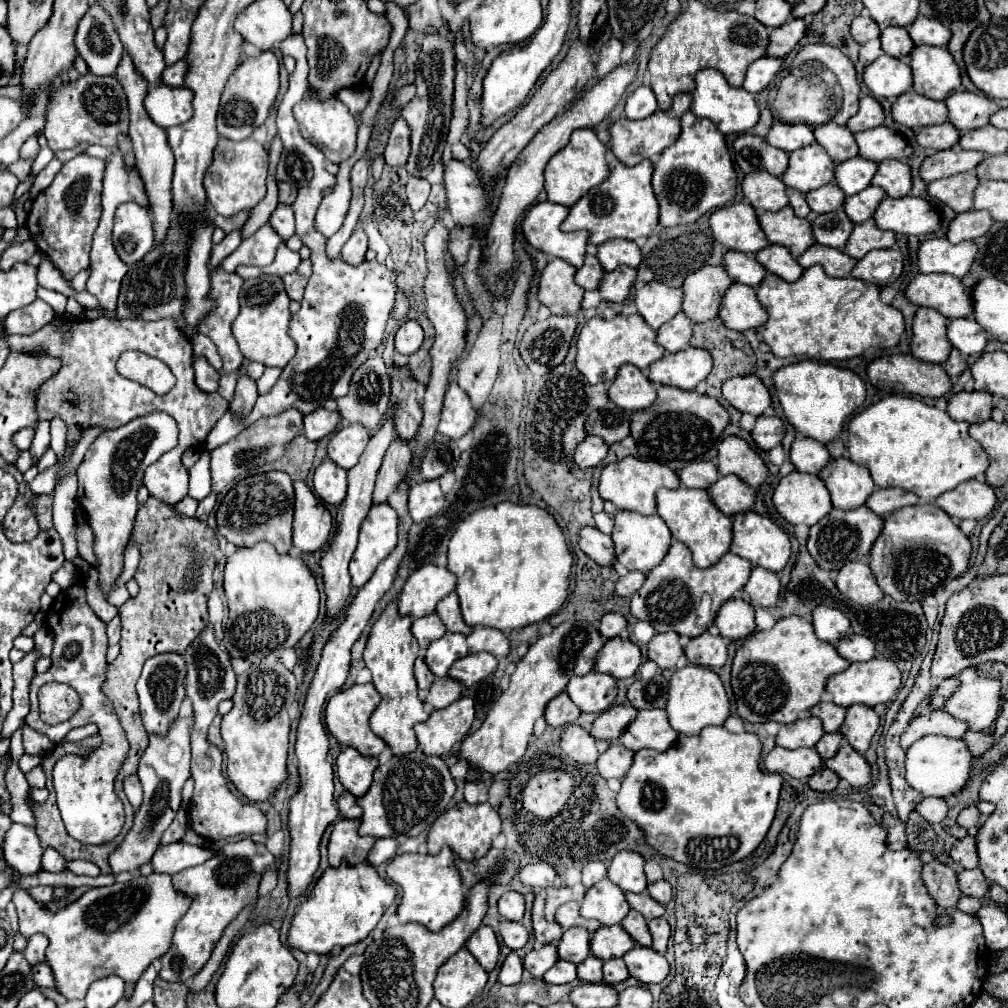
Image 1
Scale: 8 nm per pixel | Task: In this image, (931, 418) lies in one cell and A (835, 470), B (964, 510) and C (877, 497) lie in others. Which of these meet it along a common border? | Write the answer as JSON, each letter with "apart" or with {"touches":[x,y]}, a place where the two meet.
{"A":{"touches":[865,467]},"B":{"touches":[957,486]},"C":{"touches":[903,489]}}

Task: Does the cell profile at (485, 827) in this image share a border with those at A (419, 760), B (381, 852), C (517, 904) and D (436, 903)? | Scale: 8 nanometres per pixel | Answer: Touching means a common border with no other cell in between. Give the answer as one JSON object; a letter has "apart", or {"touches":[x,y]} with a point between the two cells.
{"A":{"touches":[439,816]},"B":"apart","C":"apart","D":{"touches":[440,849]}}

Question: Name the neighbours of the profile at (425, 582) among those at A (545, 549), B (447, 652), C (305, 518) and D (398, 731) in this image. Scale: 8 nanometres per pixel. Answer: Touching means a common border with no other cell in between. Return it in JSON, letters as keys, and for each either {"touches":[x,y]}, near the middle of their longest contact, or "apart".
{"A":{"touches":[452,574]},"B":"apart","C":"apart","D":{"touches":[399,613]}}

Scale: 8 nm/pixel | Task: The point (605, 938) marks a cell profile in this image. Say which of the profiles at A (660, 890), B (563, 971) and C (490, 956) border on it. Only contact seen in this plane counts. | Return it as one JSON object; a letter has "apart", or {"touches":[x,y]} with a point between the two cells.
{"A":"apart","B":"apart","C":"apart"}

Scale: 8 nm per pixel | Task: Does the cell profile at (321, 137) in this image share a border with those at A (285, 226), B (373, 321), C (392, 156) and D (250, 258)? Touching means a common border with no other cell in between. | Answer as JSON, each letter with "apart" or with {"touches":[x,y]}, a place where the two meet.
{"A":"apart","B":{"touches":[301,134]},"C":"apart","D":"apart"}

